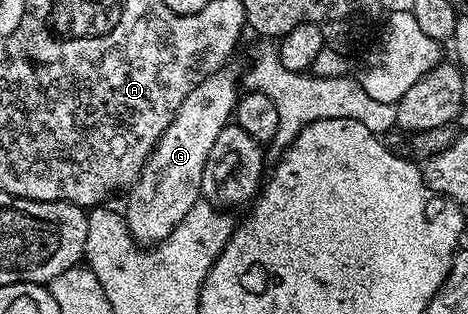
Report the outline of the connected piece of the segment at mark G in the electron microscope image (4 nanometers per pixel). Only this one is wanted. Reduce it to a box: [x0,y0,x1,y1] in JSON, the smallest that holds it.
[123,69,239,243]

